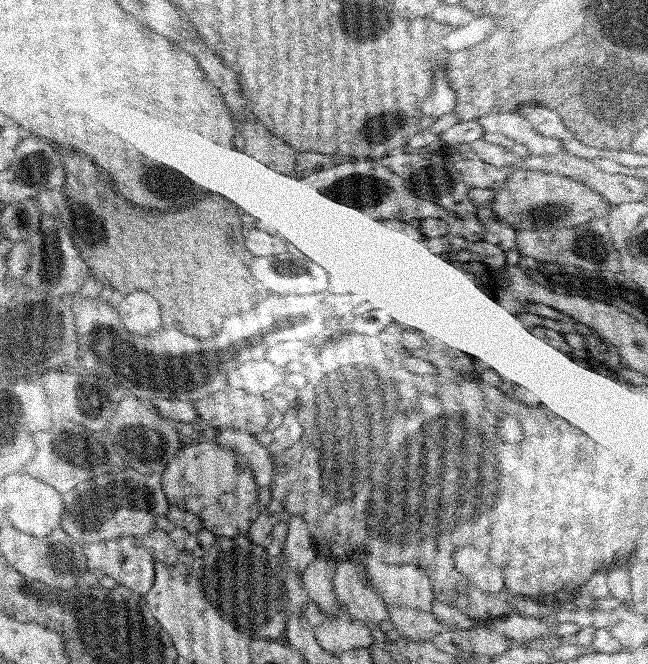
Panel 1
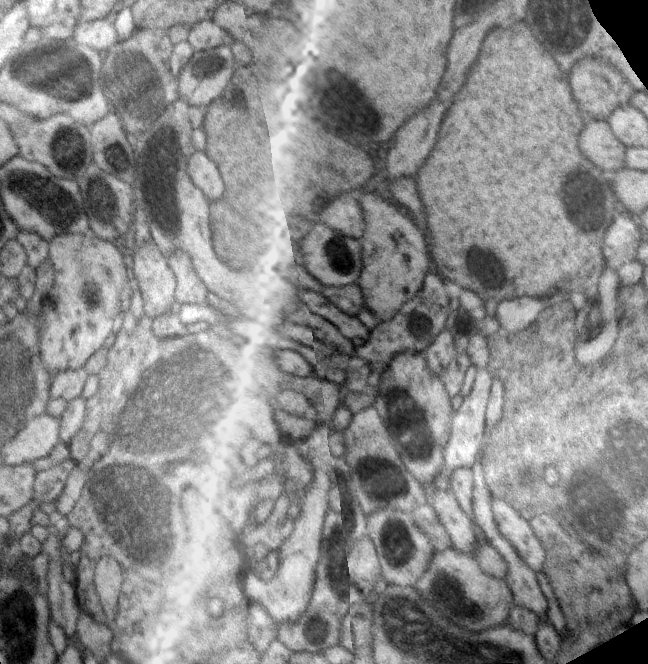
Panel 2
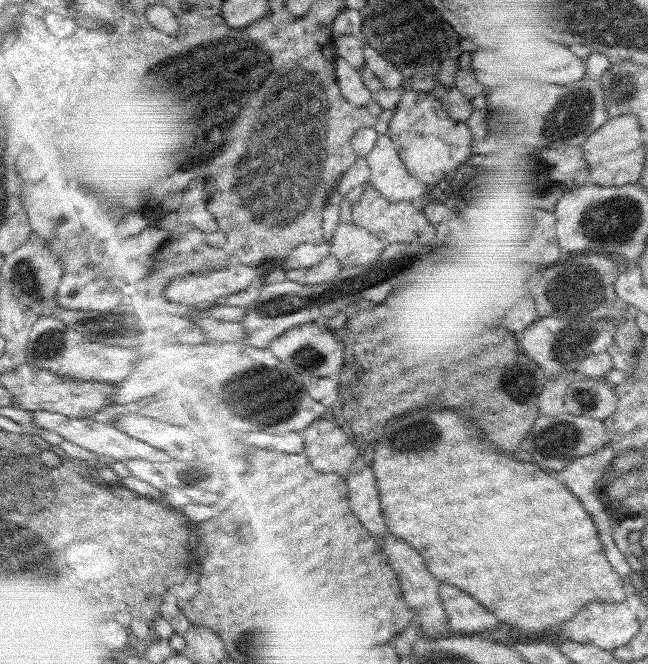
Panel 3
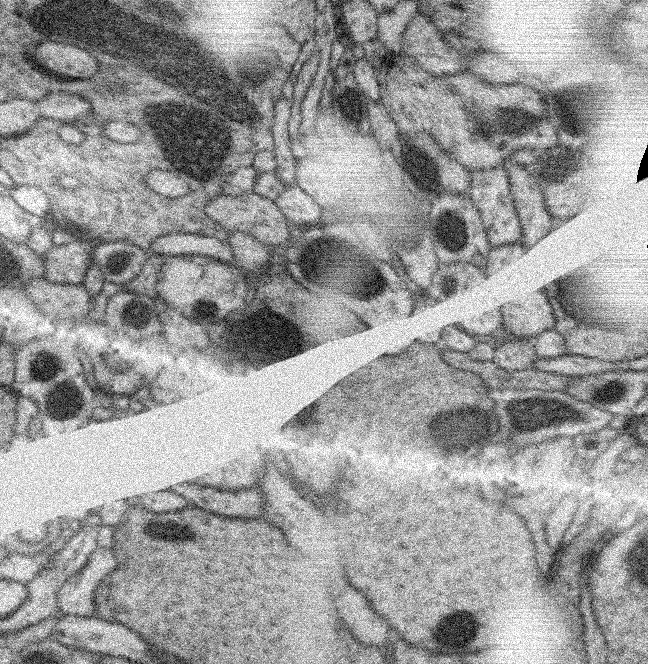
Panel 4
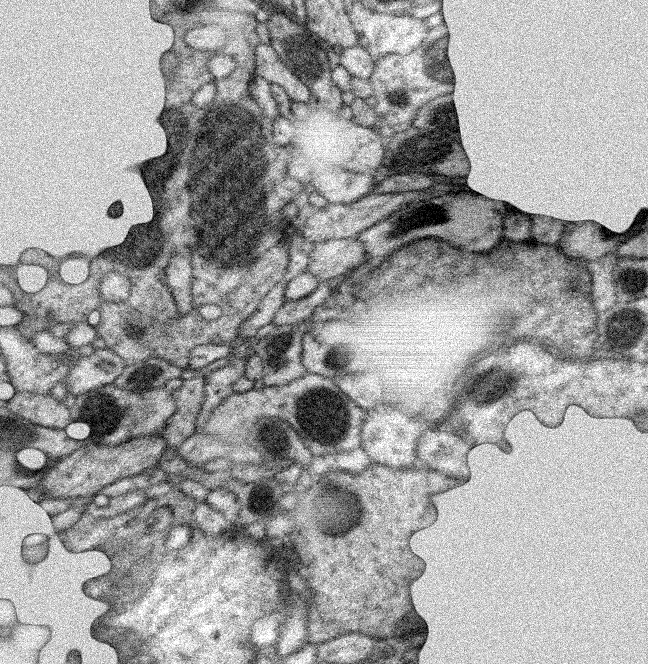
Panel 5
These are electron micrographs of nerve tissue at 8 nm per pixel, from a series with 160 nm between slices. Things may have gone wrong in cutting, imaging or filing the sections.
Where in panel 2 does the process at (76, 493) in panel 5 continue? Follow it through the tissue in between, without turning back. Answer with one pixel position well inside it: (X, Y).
(418, 411)

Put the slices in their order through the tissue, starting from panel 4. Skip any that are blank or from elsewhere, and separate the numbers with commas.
4, 5, 3, 1, 2

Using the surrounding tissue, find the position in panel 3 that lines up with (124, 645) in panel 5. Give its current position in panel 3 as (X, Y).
(18, 542)

